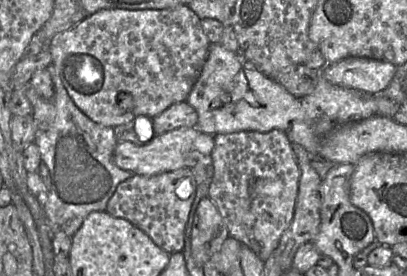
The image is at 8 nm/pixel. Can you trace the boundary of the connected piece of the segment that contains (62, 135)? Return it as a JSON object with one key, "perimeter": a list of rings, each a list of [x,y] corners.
{"perimeter":[[[53,63],[46,67],[50,72],[54,95],[45,100],[31,87],[26,86],[26,96],[32,105],[32,116],[35,123],[35,140],[40,152],[41,161],[48,167],[51,184],[43,196],[42,206],[50,227],[51,234],[63,231],[72,237],[80,228],[83,220],[93,211],[106,211],[106,206],[121,182],[129,179],[134,174],[120,169],[113,160],[117,140],[113,127],[103,126],[90,119],[69,96]]]}

